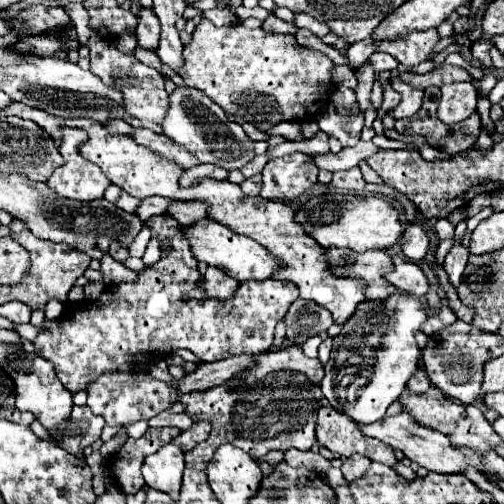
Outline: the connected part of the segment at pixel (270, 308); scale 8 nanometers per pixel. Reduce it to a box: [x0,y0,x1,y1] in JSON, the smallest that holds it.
[34,217,298,393]

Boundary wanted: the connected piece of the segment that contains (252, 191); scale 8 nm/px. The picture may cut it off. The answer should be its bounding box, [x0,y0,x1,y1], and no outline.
[240,175,262,195]

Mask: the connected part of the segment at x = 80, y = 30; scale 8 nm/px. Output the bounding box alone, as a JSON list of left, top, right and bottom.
[64,3,168,133]

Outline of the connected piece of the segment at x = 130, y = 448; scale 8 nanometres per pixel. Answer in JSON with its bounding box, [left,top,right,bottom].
[110,427,180,493]

